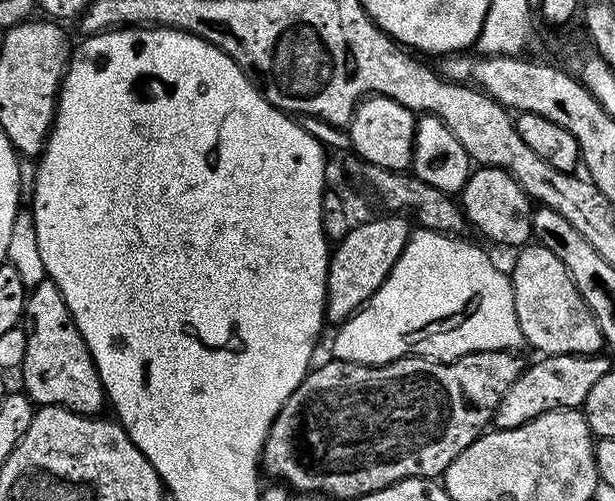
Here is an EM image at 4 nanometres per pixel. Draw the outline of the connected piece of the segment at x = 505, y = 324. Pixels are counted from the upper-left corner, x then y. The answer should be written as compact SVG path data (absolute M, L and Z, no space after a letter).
M415 230L380 289L335 330L338 332L334 335L333 358L369 367L404 359L407 355L450 363L474 351L514 351L523 346L509 274L498 271L497 265L476 244L464 240L438 231Z

